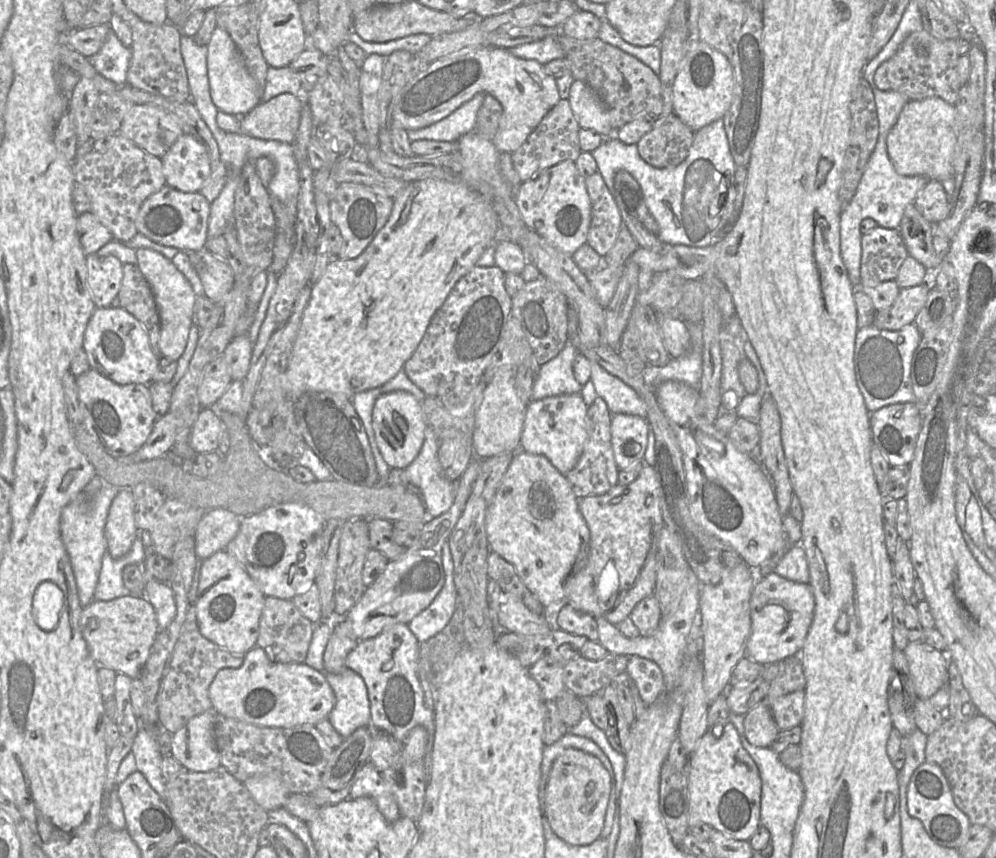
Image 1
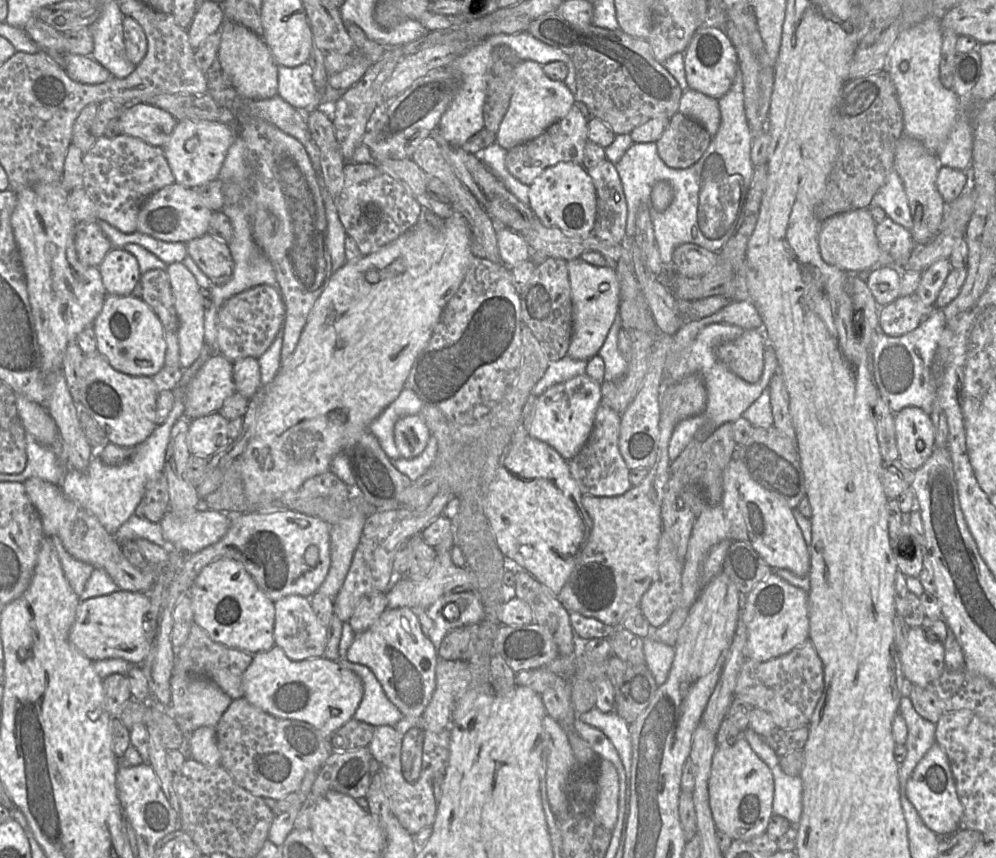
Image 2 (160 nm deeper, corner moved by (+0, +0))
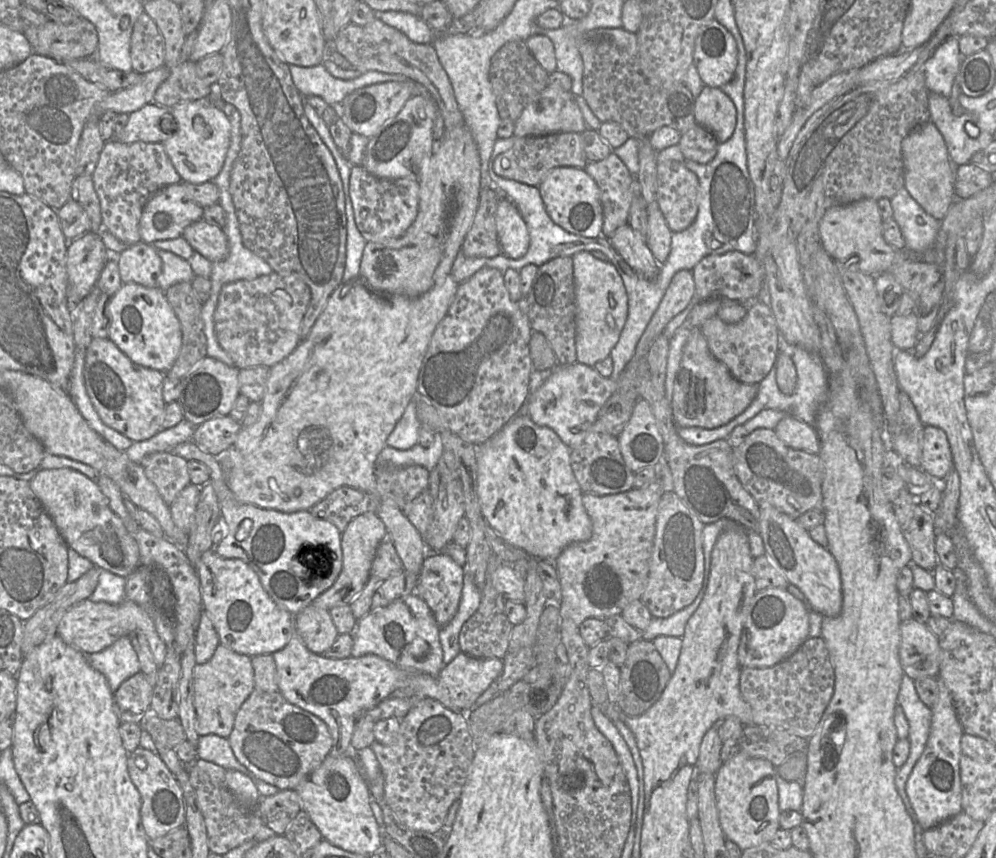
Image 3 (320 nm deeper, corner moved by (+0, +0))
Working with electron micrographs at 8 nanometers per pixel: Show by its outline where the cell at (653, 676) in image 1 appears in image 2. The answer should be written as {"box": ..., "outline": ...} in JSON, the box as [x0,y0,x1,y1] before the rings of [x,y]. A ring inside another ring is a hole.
{"box":[644,638,675,686],"outline":[[[644,638],[645,664],[651,671],[658,686],[665,683],[675,656],[675,647],[651,638]]]}

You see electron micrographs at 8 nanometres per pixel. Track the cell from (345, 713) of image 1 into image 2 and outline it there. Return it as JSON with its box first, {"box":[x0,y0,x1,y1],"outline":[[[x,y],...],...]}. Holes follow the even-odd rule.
{"box":[337,658,403,727],"outline":[[[345,658],[337,661],[343,667],[356,673],[362,680],[364,693],[353,719],[378,727],[395,726],[403,718],[398,708],[387,698],[381,684],[368,667],[349,662]]]}

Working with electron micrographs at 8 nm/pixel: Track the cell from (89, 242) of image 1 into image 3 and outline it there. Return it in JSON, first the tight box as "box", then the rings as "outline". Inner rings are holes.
{"box":[67,231,109,307],"outline":[[[90,231],[68,242],[67,299],[71,307],[91,293],[109,260],[100,232]]]}

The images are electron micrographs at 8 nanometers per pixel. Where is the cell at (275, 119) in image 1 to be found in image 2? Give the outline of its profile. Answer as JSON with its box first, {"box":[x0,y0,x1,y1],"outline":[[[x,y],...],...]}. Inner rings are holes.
{"box":[163,120,239,189],"outline":[[[219,120],[178,121],[169,141],[163,147],[175,182],[184,187],[196,189],[209,181],[217,179],[227,151],[238,133],[239,130],[236,124],[226,124]]]}

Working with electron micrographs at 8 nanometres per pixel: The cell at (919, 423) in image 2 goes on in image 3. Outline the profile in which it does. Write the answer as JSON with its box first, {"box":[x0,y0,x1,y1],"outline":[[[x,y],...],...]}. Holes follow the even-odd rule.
{"box":[920,427,953,481],"outline":[[[924,427],[920,468],[934,481],[943,480],[953,467],[953,457],[946,433],[939,427]]]}

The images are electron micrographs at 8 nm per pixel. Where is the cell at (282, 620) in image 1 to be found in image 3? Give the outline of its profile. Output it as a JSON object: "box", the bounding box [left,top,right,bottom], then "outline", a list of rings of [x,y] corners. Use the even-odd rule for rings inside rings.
{"box":[294,603,339,655],"outline":[[[313,603],[294,615],[294,633],[318,655],[327,651],[339,635],[329,612]]]}

